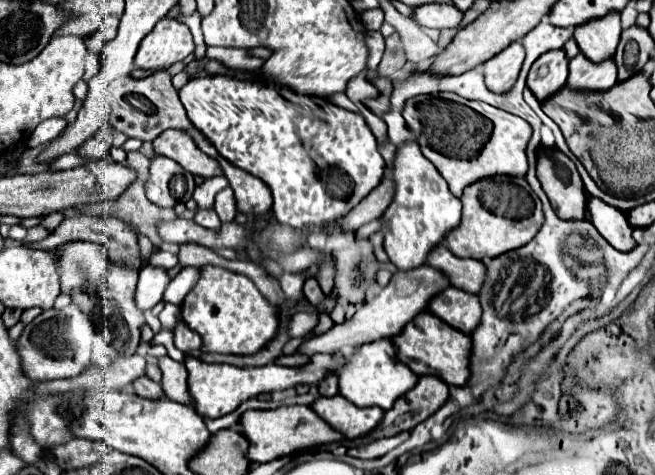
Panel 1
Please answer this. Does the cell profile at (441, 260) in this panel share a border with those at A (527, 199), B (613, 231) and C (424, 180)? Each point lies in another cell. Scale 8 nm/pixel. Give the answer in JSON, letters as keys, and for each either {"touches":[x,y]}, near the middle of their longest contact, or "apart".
{"A":{"touches":[460,256]},"B":"apart","C":{"touches":[431,250]}}

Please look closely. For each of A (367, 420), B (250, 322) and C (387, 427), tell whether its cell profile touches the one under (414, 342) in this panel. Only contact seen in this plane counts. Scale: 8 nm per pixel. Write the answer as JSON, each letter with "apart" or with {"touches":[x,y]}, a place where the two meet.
{"A":"apart","B":"apart","C":{"touches":[436,376]}}

